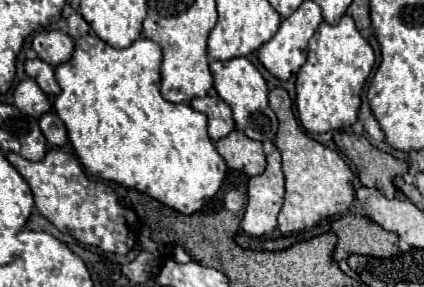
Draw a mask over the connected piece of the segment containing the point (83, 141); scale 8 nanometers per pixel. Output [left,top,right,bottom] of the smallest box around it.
[53,34,227,214]

